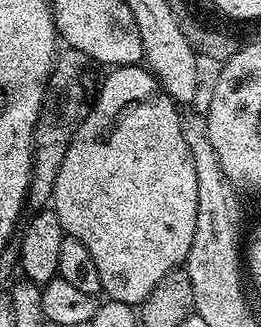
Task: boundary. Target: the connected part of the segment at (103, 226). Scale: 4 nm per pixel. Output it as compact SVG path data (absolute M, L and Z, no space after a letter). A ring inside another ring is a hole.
M146 65L117 66L110 71L107 79L100 81L97 93L91 103L91 110L83 123L77 128L69 148L65 152L65 160L61 160L61 172L57 172L57 184L53 195L53 209L63 225L66 237L81 240L85 248L89 248L89 256L93 256L97 264L97 272L101 276L103 294L112 302L124 302L138 307L157 288L157 280L170 270L180 269L186 263L189 244L193 244L193 232L197 224L197 168L193 156L189 152L189 144L185 144L183 135L184 119L179 118L180 107L163 91L159 79L147 69Z

